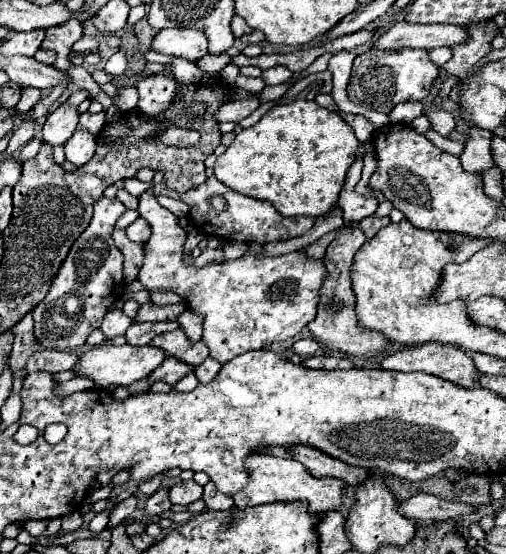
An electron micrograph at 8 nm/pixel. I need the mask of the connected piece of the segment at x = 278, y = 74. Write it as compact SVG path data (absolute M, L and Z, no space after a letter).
M277 65L277 67L271 67L271 69L265 69L261 79L265 81L265 85L279 85L279 83L285 83L293 73L283 67L283 65Z

